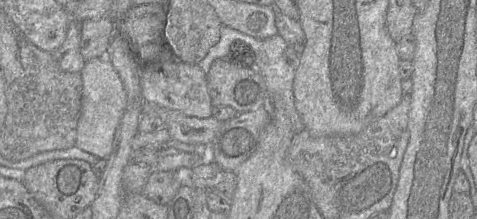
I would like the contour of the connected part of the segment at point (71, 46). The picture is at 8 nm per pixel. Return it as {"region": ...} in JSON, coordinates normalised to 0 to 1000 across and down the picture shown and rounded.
{"region":[[[147,96],[136,187],[111,251],[124,306],[147,333],[168,333],[182,279],[176,274],[168,237],[170,105]]]}

